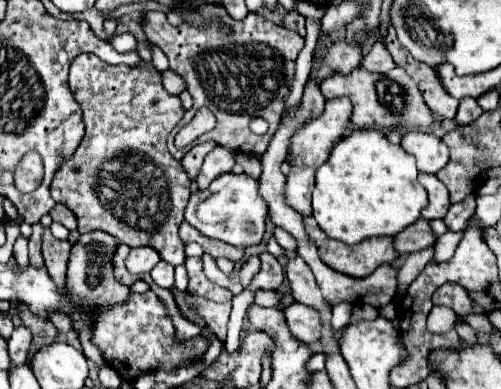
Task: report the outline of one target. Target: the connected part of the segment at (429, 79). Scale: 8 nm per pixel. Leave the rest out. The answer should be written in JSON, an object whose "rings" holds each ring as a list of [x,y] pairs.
{"rings":[[[389,22],[389,28],[387,28],[387,38],[385,38],[385,46],[387,50],[391,52],[393,60],[397,66],[401,66],[419,86],[427,106],[443,116],[443,118],[455,118],[455,112],[457,112],[457,106],[459,106],[459,100],[453,98],[443,86],[441,86],[441,80],[437,78],[437,72],[425,64],[425,62],[417,62],[413,60],[413,56],[409,54],[409,50],[405,50],[399,42],[397,42],[397,36],[395,36],[395,30]]]}

